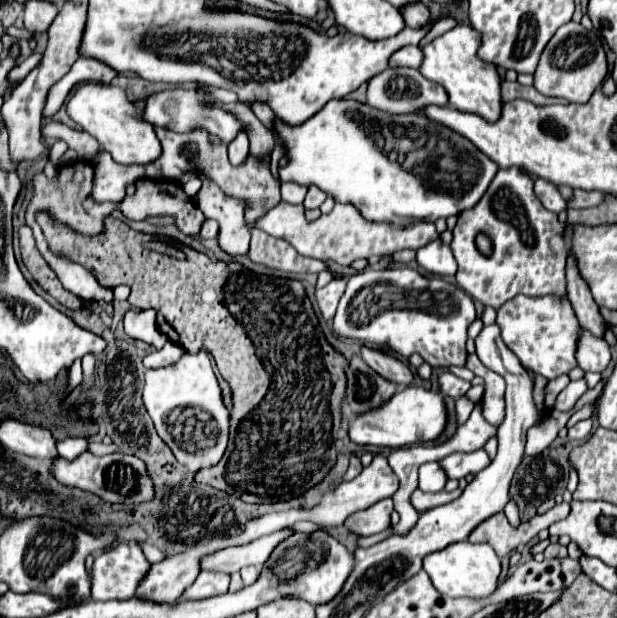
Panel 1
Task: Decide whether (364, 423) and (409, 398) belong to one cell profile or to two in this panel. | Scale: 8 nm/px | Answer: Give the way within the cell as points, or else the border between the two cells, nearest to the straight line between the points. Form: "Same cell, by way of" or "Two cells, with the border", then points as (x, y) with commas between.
Same cell, by way of (386, 412)

